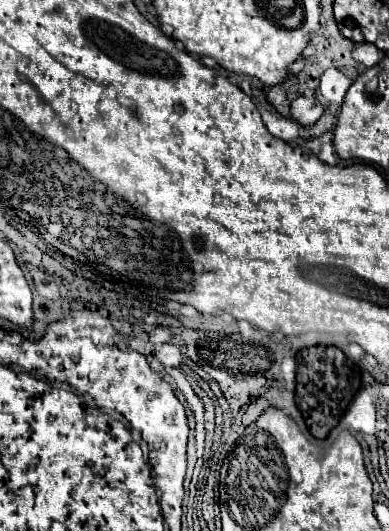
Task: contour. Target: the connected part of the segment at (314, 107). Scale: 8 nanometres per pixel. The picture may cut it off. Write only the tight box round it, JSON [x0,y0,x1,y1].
[290,95,324,127]

